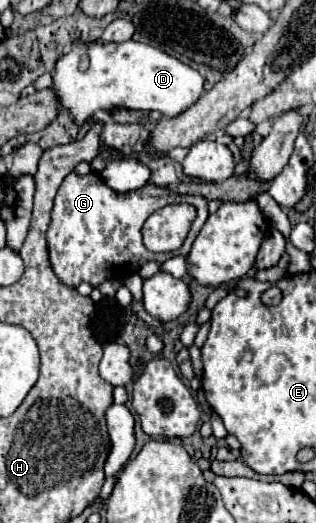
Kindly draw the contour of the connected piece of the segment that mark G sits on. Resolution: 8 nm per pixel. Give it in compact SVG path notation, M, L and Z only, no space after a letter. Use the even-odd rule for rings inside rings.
M71 171L61 183L51 211L51 223L47 229L49 261L57 279L71 289L75 289L83 281L91 287L99 287L107 279L127 279L137 273L147 261L163 263L171 257L187 255L197 233L205 225L207 215L207 199L203 199L201 195L177 195L167 187L159 187L151 181L141 189L117 193L103 181L99 173L91 171L87 175L77 175L75 171ZM169 203L191 203L197 207L197 217L179 251L151 253L141 241L141 225L157 207L165 207Z

